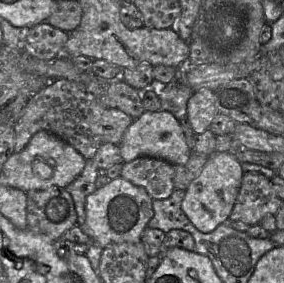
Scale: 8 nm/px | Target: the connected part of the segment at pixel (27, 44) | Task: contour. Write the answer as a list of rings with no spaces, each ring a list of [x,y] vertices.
[[[41,22],[31,27],[23,43],[23,51],[40,60],[60,57],[65,50],[69,33]]]

